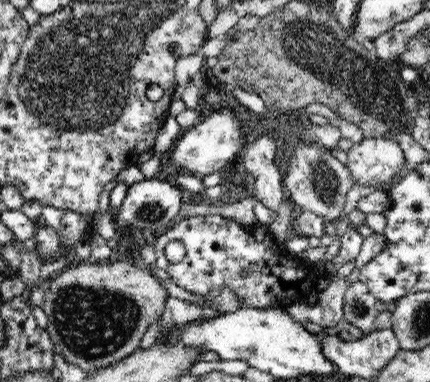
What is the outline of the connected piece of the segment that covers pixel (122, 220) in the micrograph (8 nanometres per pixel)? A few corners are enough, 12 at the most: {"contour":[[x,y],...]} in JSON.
{"contour":[[154,177],[130,185],[114,223],[163,234],[180,189]]}

